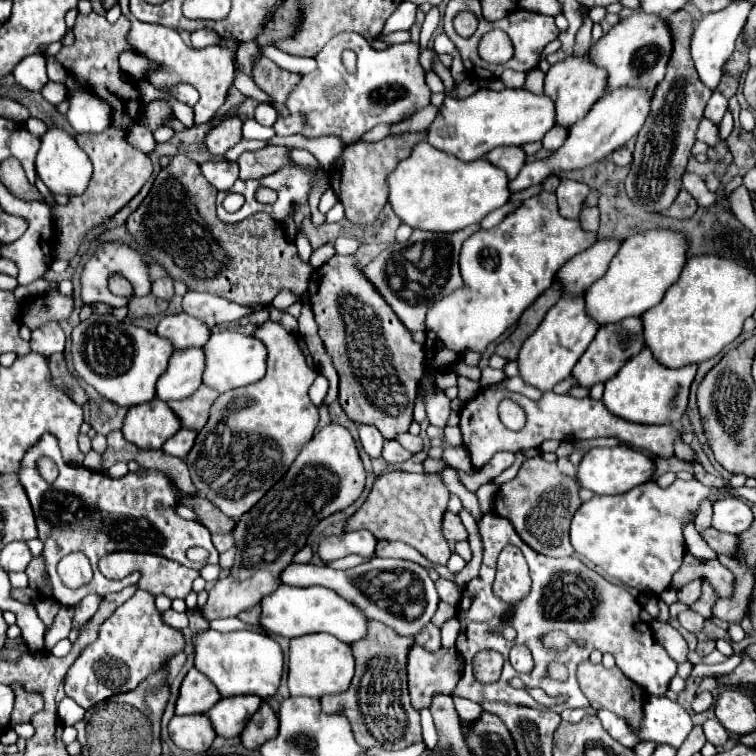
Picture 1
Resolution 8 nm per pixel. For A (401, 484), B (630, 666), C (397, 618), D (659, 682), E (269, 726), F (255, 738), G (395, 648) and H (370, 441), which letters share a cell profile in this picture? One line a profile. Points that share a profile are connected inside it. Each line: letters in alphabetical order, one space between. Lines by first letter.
A
B D
C
E F
G
H

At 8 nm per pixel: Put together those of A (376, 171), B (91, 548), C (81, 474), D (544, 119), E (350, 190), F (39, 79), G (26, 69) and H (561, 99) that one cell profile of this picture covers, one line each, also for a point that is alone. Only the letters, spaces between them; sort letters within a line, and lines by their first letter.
A E
B C
D
F G
H

